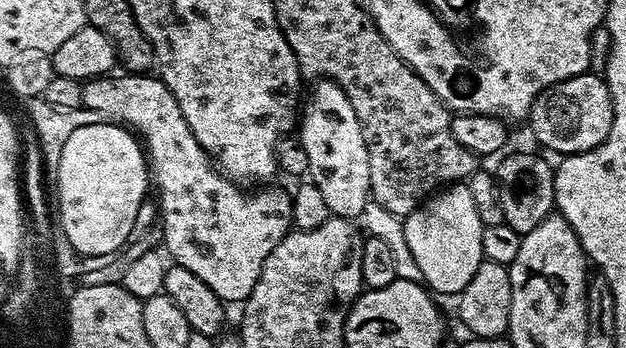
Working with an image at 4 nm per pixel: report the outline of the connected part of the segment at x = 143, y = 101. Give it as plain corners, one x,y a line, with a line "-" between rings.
153,73
117,74
84,80
81,106
116,116
143,140
151,179
155,191
161,194
159,229
165,234
168,258
176,266
191,269
226,304
244,304
259,281
271,249
293,227
292,194
281,187
269,187
273,185
258,186
261,188
250,195
240,191
240,186
221,174
195,141
179,101
163,80

